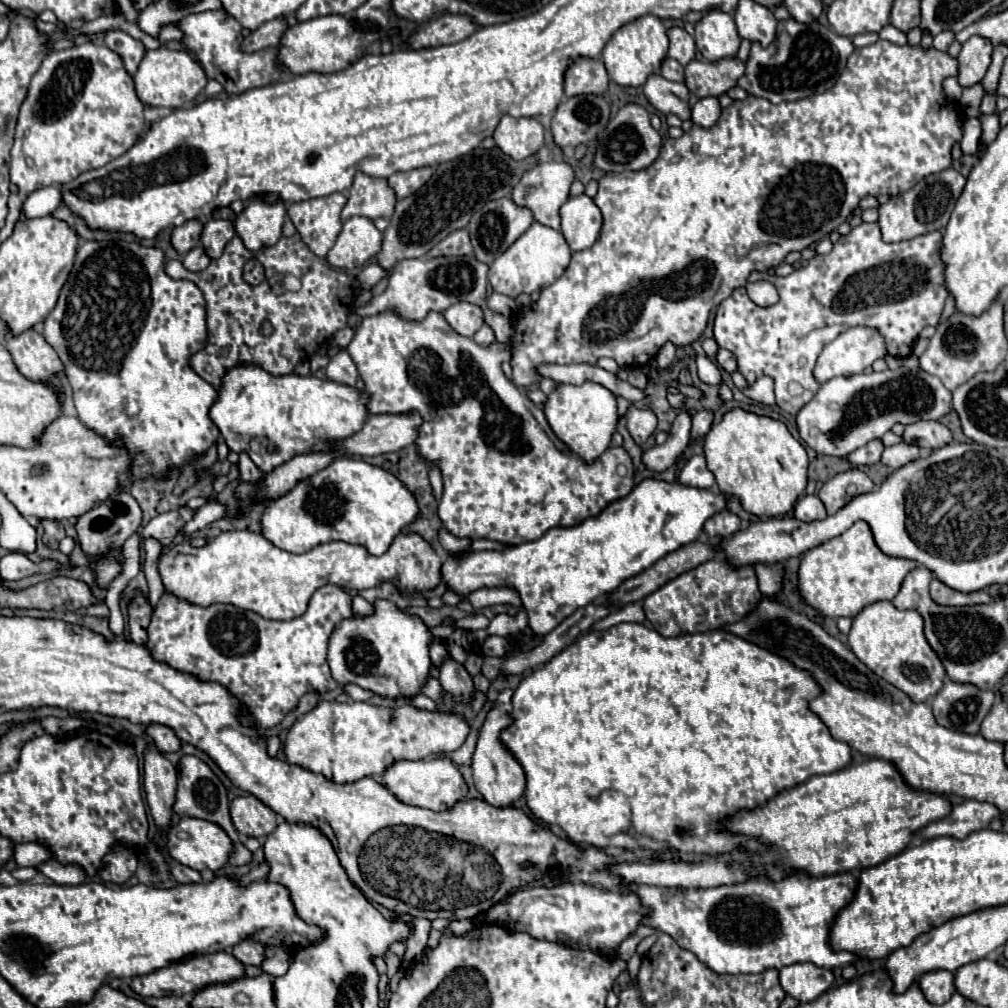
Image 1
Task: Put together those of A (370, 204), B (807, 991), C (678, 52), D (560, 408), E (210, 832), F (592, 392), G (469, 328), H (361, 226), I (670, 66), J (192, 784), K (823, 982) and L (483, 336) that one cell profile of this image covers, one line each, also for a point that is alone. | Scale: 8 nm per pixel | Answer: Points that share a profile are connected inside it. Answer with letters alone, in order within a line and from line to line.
A
B K
C
D F
E
G
H
I
J
L

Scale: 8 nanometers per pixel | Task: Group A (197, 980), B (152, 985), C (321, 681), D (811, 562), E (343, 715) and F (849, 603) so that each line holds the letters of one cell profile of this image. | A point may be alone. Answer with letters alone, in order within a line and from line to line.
A B
C
D F
E

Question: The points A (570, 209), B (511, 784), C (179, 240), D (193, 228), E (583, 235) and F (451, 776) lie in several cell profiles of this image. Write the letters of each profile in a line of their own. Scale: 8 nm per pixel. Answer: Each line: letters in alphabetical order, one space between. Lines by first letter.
A E
B
C D
F

